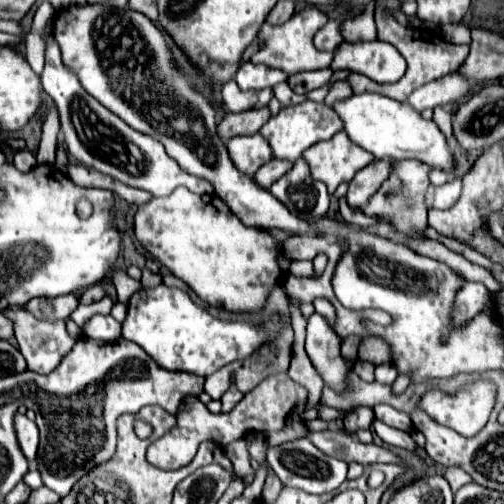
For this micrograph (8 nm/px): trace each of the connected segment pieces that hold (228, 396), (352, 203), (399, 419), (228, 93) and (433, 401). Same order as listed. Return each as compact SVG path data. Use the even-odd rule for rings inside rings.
M229 388L229 390L221 396L221 412L231 412L241 398L243 398L243 394L237 392L237 388Z
M373 160L365 168L361 168L357 176L349 182L349 190L345 196L349 208L353 210L363 208L369 196L373 196L373 192L377 192L377 188L381 186L381 180L385 180L385 176L389 174L389 168L391 168L389 160Z
M377 404L373 410L375 410L375 418L383 420L385 424L389 424L393 428L401 428L401 430L409 430L411 428L409 414L399 412L393 406L389 406L389 404Z
M231 80L223 86L223 104L227 112L245 112L251 108L263 108L273 98L273 90L257 90L257 92L241 92L237 82Z
M476 381L467 384L457 394L449 396L439 389L430 390L425 393L419 402L420 408L423 408L431 418L437 422L457 430L463 436L475 436L485 424L491 414L491 408L495 404L496 386L490 381Z

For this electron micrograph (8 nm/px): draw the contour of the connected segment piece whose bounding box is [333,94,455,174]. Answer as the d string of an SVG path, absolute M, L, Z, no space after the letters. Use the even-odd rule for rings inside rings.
M359 94L337 102L333 110L343 118L349 138L367 152L371 152L375 158L413 158L431 168L441 168L453 174L455 158L445 134L437 128L433 120L425 120L417 110L409 108L409 104L391 100L381 94Z

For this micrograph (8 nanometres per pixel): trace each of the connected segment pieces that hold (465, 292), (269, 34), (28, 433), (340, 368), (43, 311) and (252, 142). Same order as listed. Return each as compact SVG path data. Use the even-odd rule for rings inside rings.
M467 282L461 292L455 296L455 306L453 306L453 314L455 314L455 322L463 322L473 318L477 312L483 310L485 300L487 300L489 290L485 288L485 284L479 282Z
M309 6L309 8L293 14L291 20L281 24L281 26L263 24L263 28L259 32L259 38L263 38L267 44L257 54L251 56L251 62L265 64L269 68L279 68L279 70L285 70L287 74L295 74L295 72L301 72L301 70L329 68L329 64L333 60L333 52L319 52L313 46L313 36L319 28L323 28L325 22L327 22L327 16L321 10Z
M15 414L13 418L13 426L15 426L15 434L17 434L17 442L19 448L23 452L23 456L27 460L35 460L37 454L37 444L39 444L39 430L37 424L31 422L25 414Z
M313 314L307 322L305 350L313 366L317 368L319 376L335 392L343 392L347 388L347 376L355 364L353 360L345 360L339 348L341 348L341 338L329 328L323 316Z
M65 294L57 298L33 298L21 308L31 312L39 320L67 320L71 312L77 308L77 296L75 294Z
M261 134L253 136L235 136L227 140L227 152L233 160L233 166L245 176L253 176L265 162L273 156L269 152L269 142Z

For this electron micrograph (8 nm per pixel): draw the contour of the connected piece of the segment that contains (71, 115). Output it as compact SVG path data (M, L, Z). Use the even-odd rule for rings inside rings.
M49 38L45 46L45 68L41 72L41 86L57 104L67 152L75 156L81 164L95 168L127 186L145 190L151 196L169 196L177 186L185 186L195 194L213 192L213 186L207 180L181 170L181 166L165 152L159 140L133 130L119 116L115 116L111 110L105 110L93 96L89 96L81 88L73 72L65 68L59 46L53 38Z

